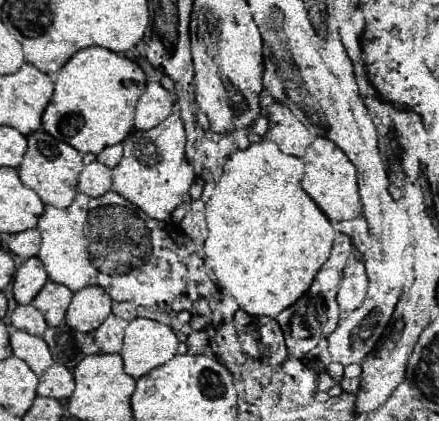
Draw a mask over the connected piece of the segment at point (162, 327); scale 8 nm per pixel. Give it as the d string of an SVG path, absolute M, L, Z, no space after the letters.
M135 318L127 324L123 340L125 372L133 380L141 378L159 364L165 364L177 346L175 330L163 322Z

